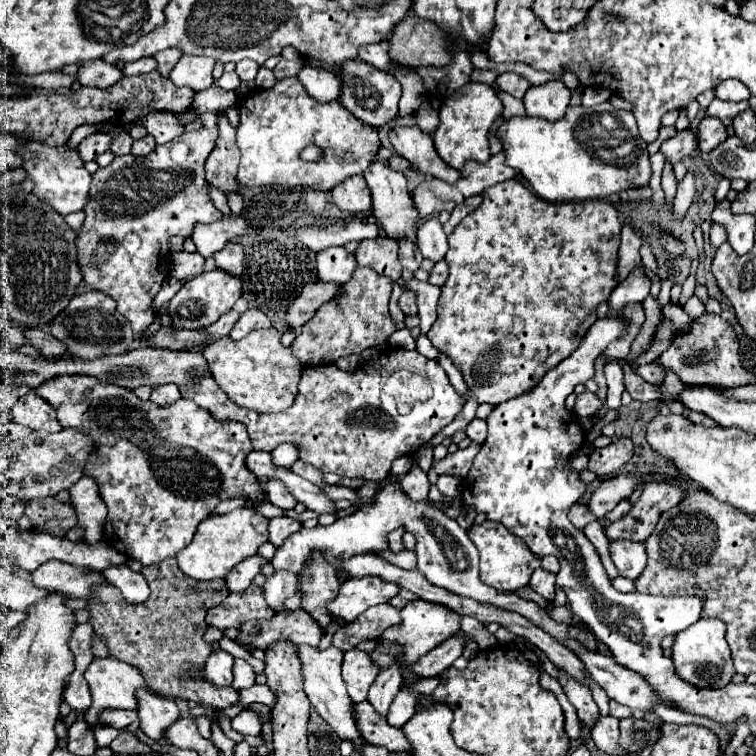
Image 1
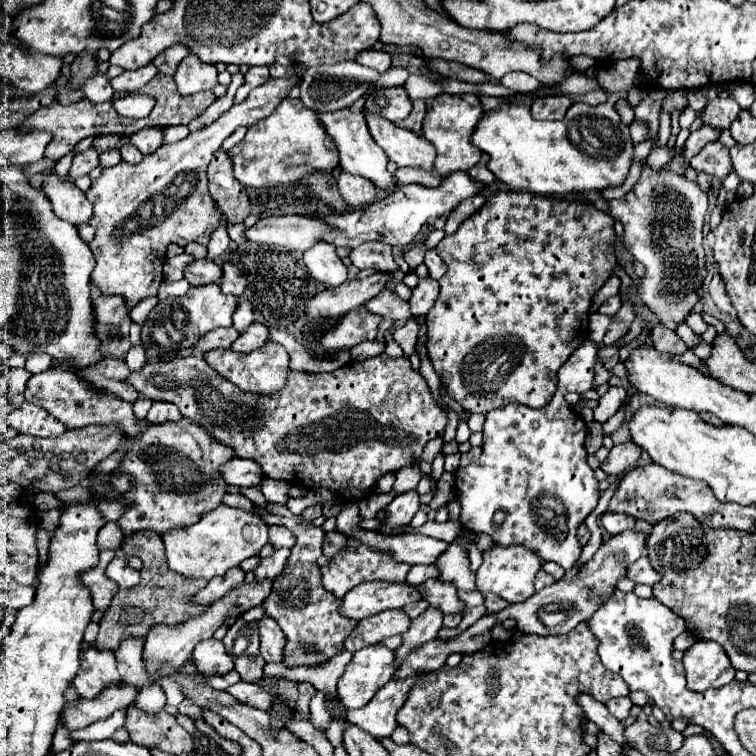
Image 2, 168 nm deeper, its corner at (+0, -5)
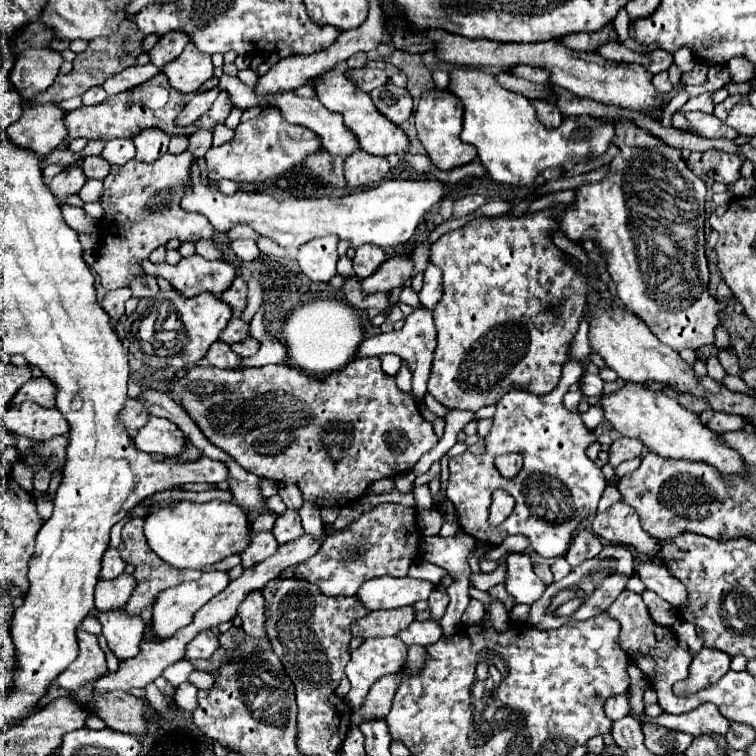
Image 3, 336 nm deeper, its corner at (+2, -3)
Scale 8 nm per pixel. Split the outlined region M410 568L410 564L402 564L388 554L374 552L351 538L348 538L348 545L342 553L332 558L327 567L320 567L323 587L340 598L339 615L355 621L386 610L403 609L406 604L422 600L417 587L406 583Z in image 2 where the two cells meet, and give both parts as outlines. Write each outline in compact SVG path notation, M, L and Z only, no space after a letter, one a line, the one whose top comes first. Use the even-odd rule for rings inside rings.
M348 538L348 545L342 553L332 558L327 567L320 567L322 572L323 587L333 593L335 597L342 599L347 592L350 592L355 586L371 583L374 581L387 581L392 583L406 583L410 564L402 564L395 561L388 554L374 552L372 548L364 544L358 544L351 538Z
M374 581L355 586L347 592L338 607L339 615L355 621L364 620L379 612L403 609L403 606L422 600L416 586L408 583Z

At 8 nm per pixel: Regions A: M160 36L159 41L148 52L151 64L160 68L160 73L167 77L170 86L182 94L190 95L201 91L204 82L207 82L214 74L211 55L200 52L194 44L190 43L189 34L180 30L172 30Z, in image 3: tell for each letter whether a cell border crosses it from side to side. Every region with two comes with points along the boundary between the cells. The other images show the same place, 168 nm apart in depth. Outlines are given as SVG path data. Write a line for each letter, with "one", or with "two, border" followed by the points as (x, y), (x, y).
A: two, border (190, 43), (175, 57), (160, 69)

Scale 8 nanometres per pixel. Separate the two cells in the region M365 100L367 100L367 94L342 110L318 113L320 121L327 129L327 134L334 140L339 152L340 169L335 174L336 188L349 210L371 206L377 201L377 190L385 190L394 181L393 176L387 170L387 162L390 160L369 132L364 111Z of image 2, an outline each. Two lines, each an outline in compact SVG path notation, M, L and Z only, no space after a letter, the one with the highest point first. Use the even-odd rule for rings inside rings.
M367 94L355 100L347 108L337 110L336 112L318 113L320 121L327 129L327 134L334 140L339 152L339 171L347 172L355 176L361 176L373 183L378 190L385 190L390 184L393 184L394 178L387 170L387 159L383 148L373 140L367 126L366 114L364 111Z
M339 171L335 174L338 194L348 209L360 209L371 206L377 201L378 188L361 176Z

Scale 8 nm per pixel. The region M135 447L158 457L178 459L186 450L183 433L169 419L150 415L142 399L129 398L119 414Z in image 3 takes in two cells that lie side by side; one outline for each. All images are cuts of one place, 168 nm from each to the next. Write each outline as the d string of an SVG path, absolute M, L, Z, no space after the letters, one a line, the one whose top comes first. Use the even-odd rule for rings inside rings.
M129 398L124 410L119 414L120 421L125 423L130 437L137 435L137 431L148 422L150 411L142 399Z
M154 415L149 416L132 441L139 450L158 457L178 459L186 450L186 440L174 422Z

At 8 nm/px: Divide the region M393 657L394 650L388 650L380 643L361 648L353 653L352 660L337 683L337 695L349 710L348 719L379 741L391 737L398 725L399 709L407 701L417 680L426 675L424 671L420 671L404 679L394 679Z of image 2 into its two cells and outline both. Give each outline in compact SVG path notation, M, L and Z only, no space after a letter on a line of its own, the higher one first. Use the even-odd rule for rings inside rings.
M380 643L366 646L353 653L352 660L345 667L344 674L337 683L337 695L347 710L363 708L384 684L394 679L393 657L394 650L388 650Z
M424 671L404 679L391 679L363 708L350 709L348 719L376 740L391 737L397 727L397 714L407 701L409 692L419 678L425 676Z

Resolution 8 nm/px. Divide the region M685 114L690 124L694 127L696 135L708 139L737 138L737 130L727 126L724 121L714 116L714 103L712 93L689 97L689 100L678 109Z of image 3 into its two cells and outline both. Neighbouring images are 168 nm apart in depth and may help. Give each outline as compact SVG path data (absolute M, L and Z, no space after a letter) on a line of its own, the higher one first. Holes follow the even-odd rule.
M705 92L695 97L689 97L689 100L683 106L679 107L678 111L685 115L696 111L698 113L714 115L712 93Z
M692 112L687 113L686 118L694 127L696 135L708 139L731 139L737 138L737 130L727 126L724 121L719 120L714 115Z

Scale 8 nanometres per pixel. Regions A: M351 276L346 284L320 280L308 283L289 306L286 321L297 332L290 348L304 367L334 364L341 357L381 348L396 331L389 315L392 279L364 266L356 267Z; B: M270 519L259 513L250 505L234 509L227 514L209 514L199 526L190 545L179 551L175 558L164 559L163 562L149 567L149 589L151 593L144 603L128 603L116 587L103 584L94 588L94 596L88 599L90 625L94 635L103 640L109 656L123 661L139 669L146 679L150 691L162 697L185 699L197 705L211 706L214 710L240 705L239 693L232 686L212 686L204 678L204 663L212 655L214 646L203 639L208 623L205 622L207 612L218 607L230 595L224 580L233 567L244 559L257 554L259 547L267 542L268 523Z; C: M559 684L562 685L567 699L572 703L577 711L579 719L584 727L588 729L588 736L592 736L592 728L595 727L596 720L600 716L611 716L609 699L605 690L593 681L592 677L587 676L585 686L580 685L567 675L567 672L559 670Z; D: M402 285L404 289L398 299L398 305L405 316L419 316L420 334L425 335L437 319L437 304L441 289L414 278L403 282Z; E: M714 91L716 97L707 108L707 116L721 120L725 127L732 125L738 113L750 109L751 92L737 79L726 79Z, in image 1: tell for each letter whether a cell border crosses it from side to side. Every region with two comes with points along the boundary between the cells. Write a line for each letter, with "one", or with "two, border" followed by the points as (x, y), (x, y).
A: two, border (344, 284), (343, 292), (336, 299), (325, 302), (297, 333)
B: two, border (174, 558), (177, 566), (192, 578), (200, 581), (217, 577), (223, 578)
C: two, border (585, 686), (591, 692), (590, 695), (600, 715)
D: two, border (404, 287), (408, 287), (414, 292), (417, 314)
E: two, border (716, 97), (734, 101), (748, 100)

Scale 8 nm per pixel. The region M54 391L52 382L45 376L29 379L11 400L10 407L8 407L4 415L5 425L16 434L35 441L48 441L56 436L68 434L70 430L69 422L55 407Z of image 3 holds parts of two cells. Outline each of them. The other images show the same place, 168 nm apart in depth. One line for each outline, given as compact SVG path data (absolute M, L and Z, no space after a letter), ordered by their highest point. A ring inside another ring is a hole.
M45 376L31 378L17 391L15 397L11 400L10 407L19 406L25 401L37 402L44 407L55 407L54 391L52 382Z
M32 401L8 407L4 421L11 431L35 441L52 440L70 430L69 422L56 407L44 407Z

